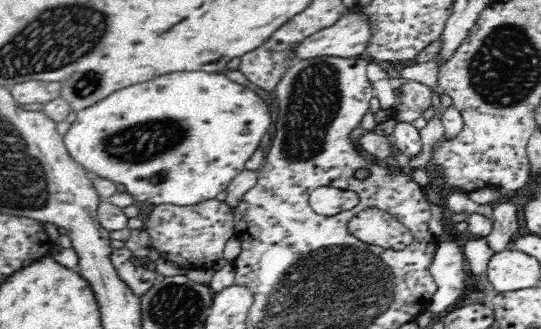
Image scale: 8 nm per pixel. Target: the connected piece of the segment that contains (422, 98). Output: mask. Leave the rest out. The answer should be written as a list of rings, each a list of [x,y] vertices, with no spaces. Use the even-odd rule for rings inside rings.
[[[404,80],[402,95],[395,101],[392,114],[397,121],[412,123],[432,107],[432,90],[417,81]]]

